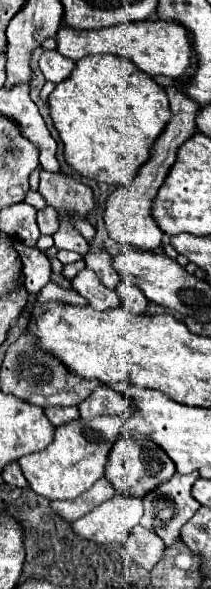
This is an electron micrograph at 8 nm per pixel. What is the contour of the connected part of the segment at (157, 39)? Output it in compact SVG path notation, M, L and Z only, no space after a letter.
M146 19L146 21L136 21L136 23L122 23L114 27L104 27L96 31L76 31L70 27L60 27L56 33L58 41L58 51L74 61L86 57L86 55L96 55L96 53L116 53L132 63L136 63L144 73L156 77L172 77L172 79L182 79L186 71L192 65L192 41L184 25L172 23L172 21L160 21L160 19Z

